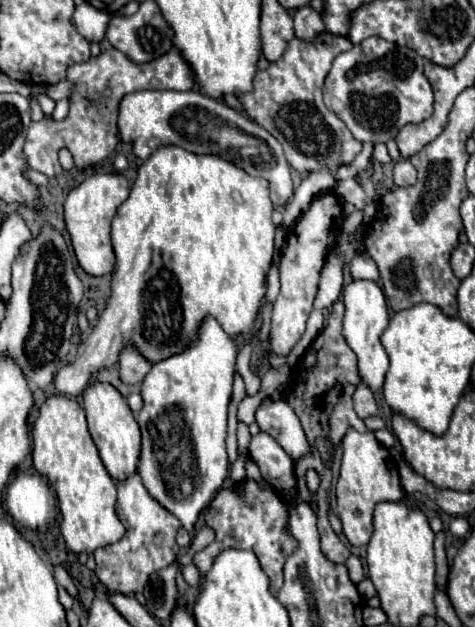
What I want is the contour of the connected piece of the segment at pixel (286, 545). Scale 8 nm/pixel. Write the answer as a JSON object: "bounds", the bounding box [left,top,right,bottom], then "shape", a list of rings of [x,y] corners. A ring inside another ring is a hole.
{"bounds":[193,480,297,594],"shape":[[[245,480],[241,484],[241,492],[237,492],[235,488],[219,490],[215,500],[209,504],[209,508],[203,514],[205,524],[215,532],[215,540],[193,556],[193,564],[199,568],[201,576],[205,576],[211,570],[211,564],[215,562],[215,556],[219,556],[219,552],[227,548],[251,550],[257,554],[257,560],[263,572],[269,576],[269,582],[271,582],[269,590],[277,594],[283,582],[285,558],[293,554],[297,548],[295,538],[289,532],[291,508],[293,506],[287,500],[283,500],[275,488],[271,486],[265,488],[255,480]]]}

